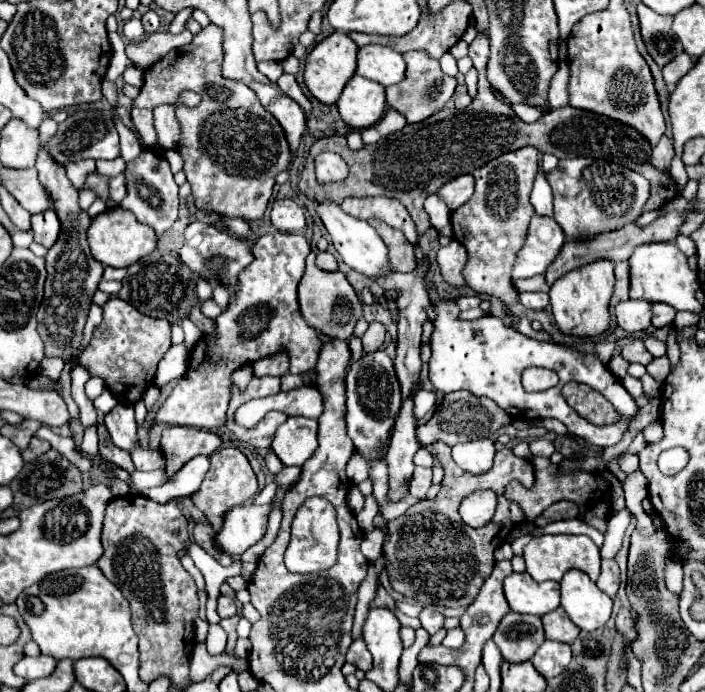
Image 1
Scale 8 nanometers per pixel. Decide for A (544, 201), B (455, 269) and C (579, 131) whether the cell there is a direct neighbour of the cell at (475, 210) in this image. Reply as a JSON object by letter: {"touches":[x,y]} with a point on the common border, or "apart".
{"A":{"touches":[531,192]},"B":{"touches":[467,258]},"C":{"touches":[506,153]}}

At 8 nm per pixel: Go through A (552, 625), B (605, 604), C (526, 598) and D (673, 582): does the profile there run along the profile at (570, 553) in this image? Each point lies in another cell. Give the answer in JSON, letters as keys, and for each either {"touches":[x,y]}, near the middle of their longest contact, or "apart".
{"A":"apart","B":{"touches":[581,571]},"C":{"touches":[540,581]},"D":"apart"}

